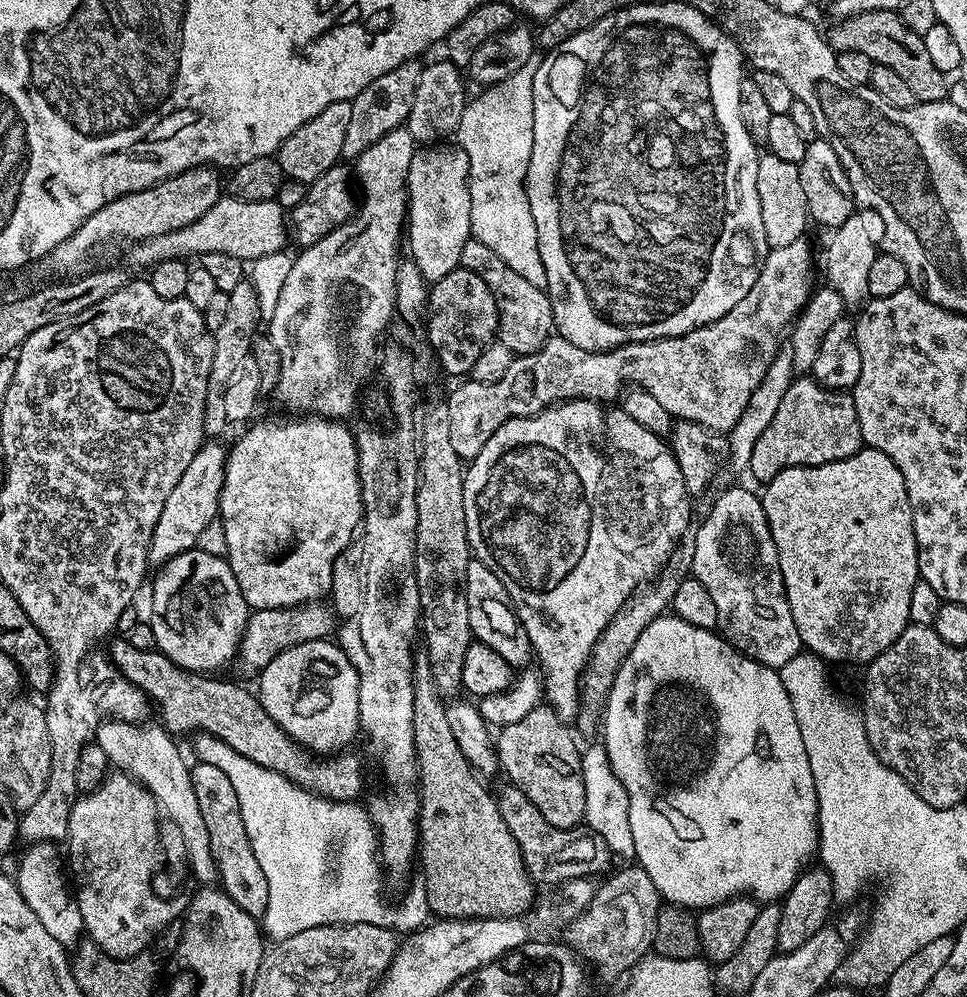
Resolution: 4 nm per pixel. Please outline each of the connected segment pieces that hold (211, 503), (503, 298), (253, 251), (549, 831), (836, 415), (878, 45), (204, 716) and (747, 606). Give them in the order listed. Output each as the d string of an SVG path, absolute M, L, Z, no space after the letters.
M205 442L197 453L194 454L190 466L182 473L182 478L170 493L166 506L162 509L162 515L158 518L158 526L154 526L154 534L150 538L148 562L152 566L163 566L170 558L182 554L186 550L196 547L198 534L210 526L212 520L220 515L220 495L224 485L224 463L228 461L228 448L220 445L220 442Z
M471 238L463 247L459 267L469 268L486 286L490 286L490 294L494 294L496 309L500 312L500 326L498 329L499 343L504 344L516 356L525 356L537 352L539 348L553 335L552 303L547 291L538 286L533 286L522 274L510 270L490 246Z
M224 194L214 206L210 206L210 210L206 210L206 214L202 214L202 218L190 222L190 226L139 241L133 247L136 249L132 252L132 260L136 264L153 266L160 260L196 258L205 252L217 252L234 254L234 258L253 262L263 255L285 251L287 240L290 240L290 228L286 223L286 209L275 200L241 200L238 196Z
M505 783L503 787L501 792L495 793L496 805L502 814L502 822L506 822L510 834L514 834L514 842L518 842L529 876L537 885L559 886L576 877L596 878L598 874L611 869L614 853L594 829L584 824L573 828L550 826L550 822L542 818L542 810L538 810L538 806L534 806L534 802L530 802L522 790L510 783Z
M800 374L795 377L782 397L782 402L774 413L770 426L762 430L762 438L754 445L754 454L750 454L747 471L759 482L767 482L787 468L816 468L819 464L829 464L842 458L850 458L862 447L860 427L858 426L858 410L854 406L854 398L847 391L824 388L811 375Z
M870 10L850 20L841 20L835 26L837 28L832 33L827 33L826 39L837 53L854 51L866 54L874 64L890 66L890 70L895 70L906 81L906 86L910 86L914 98L921 104L949 99L949 77L942 70L938 70L938 66L934 66L930 53L926 50L924 38L914 34L914 30L910 30L910 26L902 22L899 11Z
M118 638L112 645L109 646L107 655L110 657L116 669L122 673L130 683L138 690L142 690L147 694L149 701L154 702L154 708L160 711L160 717L158 717L159 723L163 727L167 728L169 732L173 734L179 734L179 732L192 732L191 734L207 734L210 736L217 736L222 742L226 742L226 746L230 746L234 750L238 750L238 754L242 754L246 758L250 758L250 762L258 762L258 766L263 768L269 768L274 770L278 774L282 774L290 782L294 782L300 788L304 788L308 792L312 792L316 796L321 796L324 800L342 800L347 802L356 802L361 799L360 791L364 788L364 764L358 757L352 753L352 750L345 751L343 754L333 755L331 758L321 758L319 755L313 754L306 748L301 748L299 744L294 743L281 728L274 722L274 718L270 718L270 714L266 714L264 707L260 705L257 693L255 691L247 692L240 684L231 684L228 680L216 680L220 678L213 678L208 674L201 674L198 672L187 672L184 668L179 668L174 662L170 662L170 658L166 658L166 654L162 654L156 648L150 650L138 650L138 646L134 646L127 638Z
M728 488L712 504L708 517L700 524L694 537L691 575L714 597L718 606L718 631L729 644L733 644L744 656L779 670L802 650L798 626L794 626L794 614L790 614L790 602L784 593L782 570L778 566L778 550L766 522L763 499L744 488Z

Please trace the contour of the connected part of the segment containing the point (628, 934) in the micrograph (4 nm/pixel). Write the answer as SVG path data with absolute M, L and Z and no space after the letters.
M633 866L615 872L607 877L609 880L605 884L597 887L587 910L566 928L567 943L589 965L597 964L604 968L608 976L627 973L653 951L654 926L658 922L658 910L662 907L662 898L644 868Z

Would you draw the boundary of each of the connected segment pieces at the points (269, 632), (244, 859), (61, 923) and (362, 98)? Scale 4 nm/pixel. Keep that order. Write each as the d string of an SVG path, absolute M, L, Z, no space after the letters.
M313 602L300 604L296 608L258 608L248 617L248 625L244 627L244 637L240 640L238 664L252 674L259 674L263 668L270 666L282 650L290 650L290 646L298 646L302 642L327 640L337 631L338 616L327 603Z
M196 762L191 765L191 770L194 795L198 798L206 830L210 833L210 850L214 854L219 887L224 889L227 896L234 898L234 902L238 902L246 914L263 918L270 902L270 886L266 882L266 873L254 855L254 846L250 846L250 838L246 838L242 806L238 806L234 785L230 783L230 778L226 778L226 770L218 770L218 766Z
M37 841L25 848L27 849L18 862L18 870L14 872L19 892L30 906L30 910L37 915L42 926L57 939L58 943L66 950L73 949L79 945L83 937L84 923L75 893L70 887L70 880L65 872L66 862L63 853L61 849L59 852L57 849L59 847L51 841Z
M407 60L402 66L382 74L382 78L374 78L362 94L352 99L350 110L350 126L346 130L346 142L342 142L342 157L355 158L362 154L382 134L390 134L390 130L401 127L410 114L410 106L414 102L414 94L418 90L418 78L421 65L416 60Z

